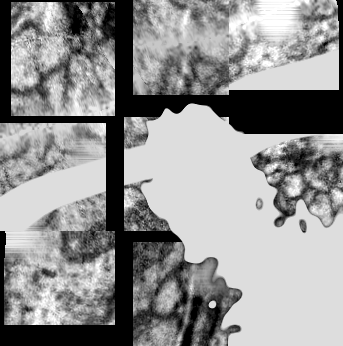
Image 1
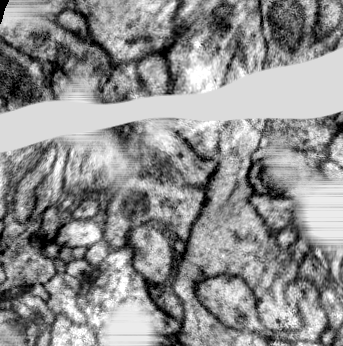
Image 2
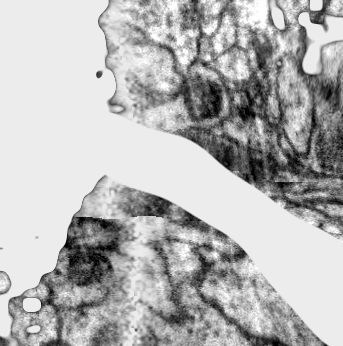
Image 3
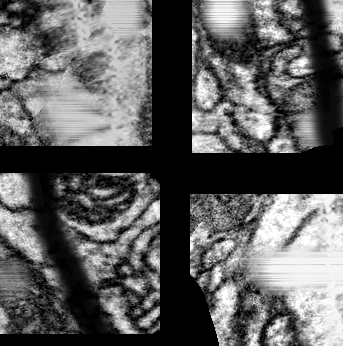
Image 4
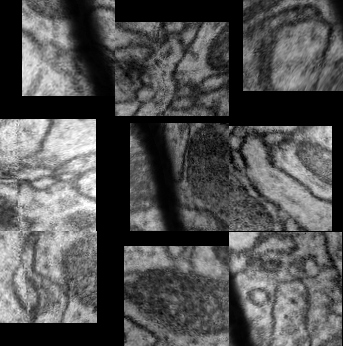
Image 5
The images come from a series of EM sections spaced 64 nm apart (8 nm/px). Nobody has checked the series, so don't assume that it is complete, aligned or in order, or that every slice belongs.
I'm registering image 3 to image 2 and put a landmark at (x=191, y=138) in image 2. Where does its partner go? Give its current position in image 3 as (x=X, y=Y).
(x=180, y=241)

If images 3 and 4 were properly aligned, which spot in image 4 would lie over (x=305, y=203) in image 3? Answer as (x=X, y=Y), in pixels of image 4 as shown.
(x=198, y=65)

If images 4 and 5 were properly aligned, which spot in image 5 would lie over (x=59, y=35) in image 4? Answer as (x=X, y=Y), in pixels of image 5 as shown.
(x=1, y=209)

